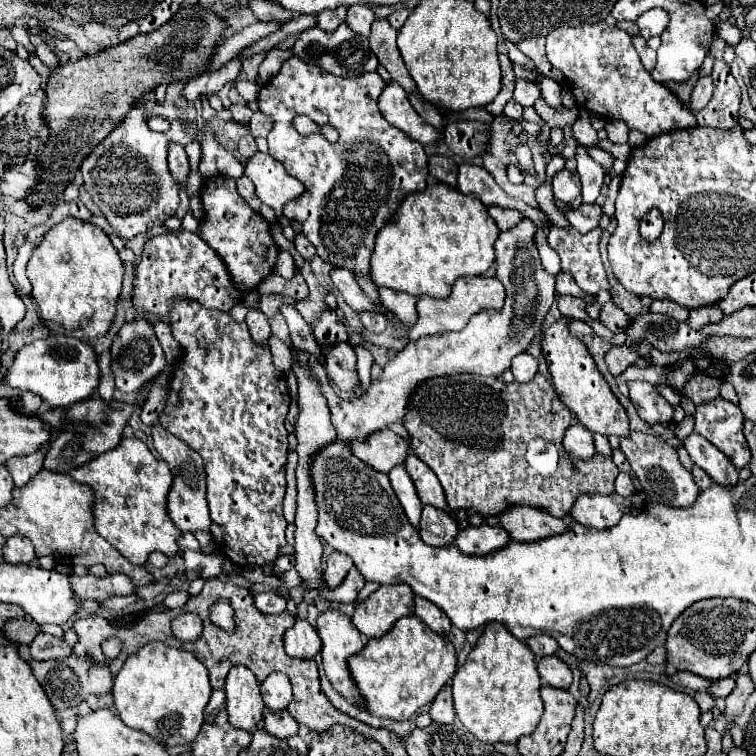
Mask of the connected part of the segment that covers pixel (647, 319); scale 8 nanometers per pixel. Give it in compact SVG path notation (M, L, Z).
M645 313L641 317L633 317L633 323L627 327L629 343L637 343L639 339L649 341L655 349L669 353L679 351L683 347L699 347L707 335L691 329L685 321L669 319L667 315Z

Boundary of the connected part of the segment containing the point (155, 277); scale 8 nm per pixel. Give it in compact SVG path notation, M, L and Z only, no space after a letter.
M183 229L147 241L141 263L137 265L133 303L137 311L167 317L171 295L191 295L191 299L199 299L203 307L219 307L221 311L231 311L235 305L235 287L231 287L231 279L227 279L219 255L215 255L195 233Z

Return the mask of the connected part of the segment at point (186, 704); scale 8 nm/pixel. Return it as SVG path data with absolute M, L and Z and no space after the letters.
M161 641L147 643L135 655L129 655L113 679L113 699L121 721L159 739L169 749L195 741L211 691L207 667L193 653Z

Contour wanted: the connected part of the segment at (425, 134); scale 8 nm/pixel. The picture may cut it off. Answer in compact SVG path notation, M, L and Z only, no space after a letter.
M395 81L383 89L379 97L379 109L393 127L419 141L421 145L435 145L441 139L441 133L419 117L419 113L411 107L405 89Z

